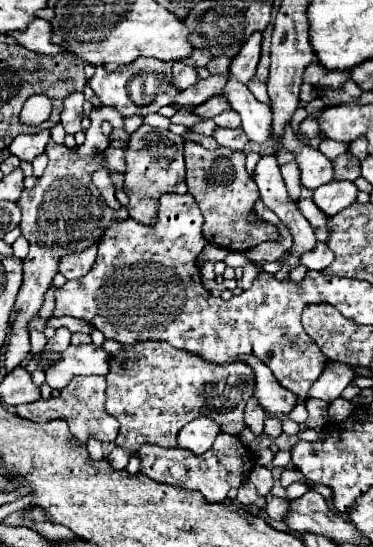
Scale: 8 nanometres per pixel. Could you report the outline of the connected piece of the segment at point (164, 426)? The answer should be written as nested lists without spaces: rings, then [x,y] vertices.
[[[138,342],[122,346],[122,374],[106,374],[106,410],[120,422],[116,446],[122,446],[128,454],[136,454],[142,444],[158,444],[164,448],[176,446],[178,430],[200,416],[212,416],[216,424],[242,422],[244,406],[254,396],[254,374],[244,362],[212,364],[202,362],[196,354],[186,354],[166,342]]]

